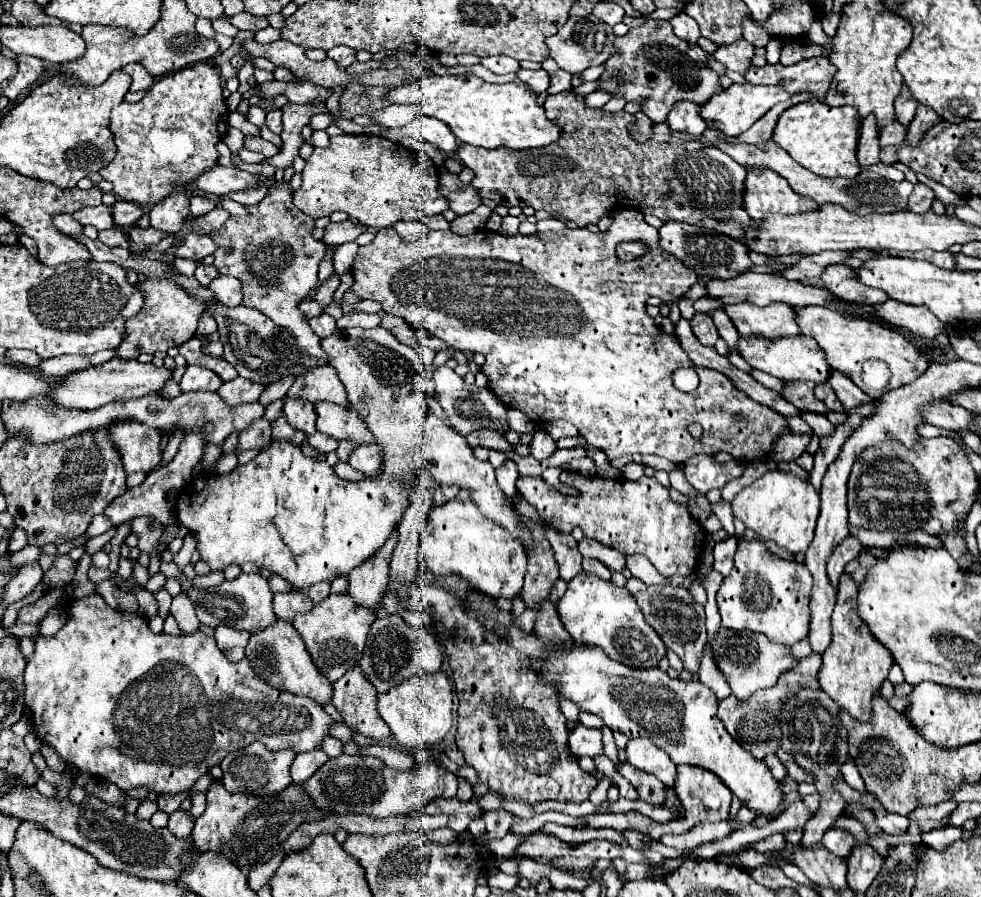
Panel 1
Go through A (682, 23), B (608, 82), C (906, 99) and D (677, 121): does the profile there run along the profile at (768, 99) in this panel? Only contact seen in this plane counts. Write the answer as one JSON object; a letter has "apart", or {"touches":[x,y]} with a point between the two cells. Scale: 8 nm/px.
{"A":"apart","B":{"touches":[711,97]},"C":"apart","D":{"touches":[701,116]}}

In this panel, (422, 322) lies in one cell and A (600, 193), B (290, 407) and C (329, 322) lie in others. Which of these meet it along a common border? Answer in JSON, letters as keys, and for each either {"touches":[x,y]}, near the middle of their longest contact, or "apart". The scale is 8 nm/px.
{"A":{"touches":[629,208]},"B":"apart","C":"apart"}

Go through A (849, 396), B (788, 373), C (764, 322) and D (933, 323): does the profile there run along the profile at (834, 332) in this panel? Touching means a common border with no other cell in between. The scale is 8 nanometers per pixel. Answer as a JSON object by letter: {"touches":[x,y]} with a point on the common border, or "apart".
{"A":{"touches":[851,380]},"B":{"touches":[818,347]},"C":{"touches":[795,321]},"D":{"touches":[887,326]}}

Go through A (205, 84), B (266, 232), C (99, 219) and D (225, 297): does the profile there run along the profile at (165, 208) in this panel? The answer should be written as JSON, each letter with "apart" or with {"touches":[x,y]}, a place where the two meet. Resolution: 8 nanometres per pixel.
{"A":{"touches":[166,196]},"B":"apart","C":"apart","D":"apart"}

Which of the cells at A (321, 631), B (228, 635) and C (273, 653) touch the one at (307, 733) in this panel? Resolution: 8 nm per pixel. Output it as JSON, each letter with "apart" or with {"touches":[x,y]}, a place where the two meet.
{"A":"apart","B":{"touches":[223,653]},"C":{"touches":[281,689]}}

